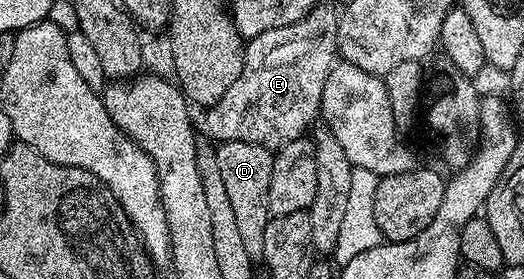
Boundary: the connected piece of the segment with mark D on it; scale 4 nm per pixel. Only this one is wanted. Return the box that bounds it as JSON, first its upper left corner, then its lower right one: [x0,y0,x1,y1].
[216,141,274,259]

